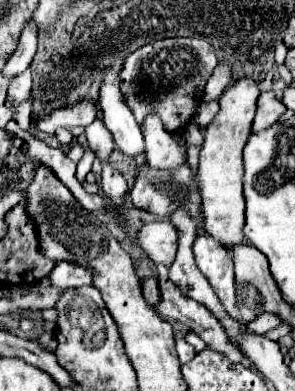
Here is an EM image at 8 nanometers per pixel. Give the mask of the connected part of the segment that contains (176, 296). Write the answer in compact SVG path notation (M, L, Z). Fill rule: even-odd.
M158 265L158 283L160 283L160 293L162 301L156 305L156 313L168 319L176 319L184 325L188 325L198 337L202 337L210 349L220 351L226 355L230 361L240 363L242 361L242 351L234 345L228 343L228 335L222 327L222 323L206 311L206 307L190 297L186 297L170 279L168 279L168 267Z

